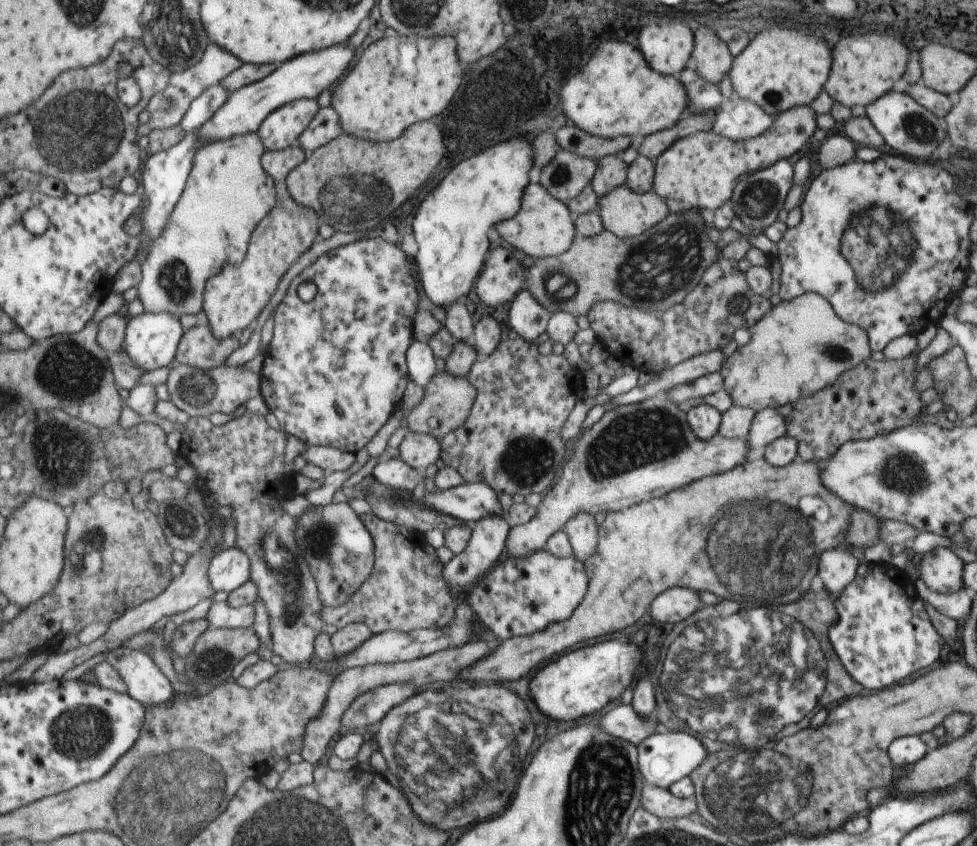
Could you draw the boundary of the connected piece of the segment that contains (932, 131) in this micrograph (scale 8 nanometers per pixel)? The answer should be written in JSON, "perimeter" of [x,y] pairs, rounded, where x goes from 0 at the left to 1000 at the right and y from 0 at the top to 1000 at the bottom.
{"perimeter":[[[927,108],[905,111],[897,121],[886,125],[886,134],[887,139],[907,165],[906,175],[927,187],[948,189],[948,184],[952,184],[968,163],[967,142],[962,142],[948,126],[942,125]]]}

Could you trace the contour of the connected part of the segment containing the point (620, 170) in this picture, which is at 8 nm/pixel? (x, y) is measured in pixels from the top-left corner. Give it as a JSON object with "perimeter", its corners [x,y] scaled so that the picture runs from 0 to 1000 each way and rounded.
{"perimeter":[[[629,183],[620,184],[610,191],[612,196],[605,220],[613,238],[616,232],[620,232],[622,227],[626,227],[641,216],[644,196],[638,188]]]}

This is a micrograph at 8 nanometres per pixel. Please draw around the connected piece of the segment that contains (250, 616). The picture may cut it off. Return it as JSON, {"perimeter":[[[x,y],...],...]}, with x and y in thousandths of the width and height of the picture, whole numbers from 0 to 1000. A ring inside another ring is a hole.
{"perimeter":[[[234,710],[221,712],[212,729],[216,743],[259,742],[262,738],[262,716],[240,717]]]}

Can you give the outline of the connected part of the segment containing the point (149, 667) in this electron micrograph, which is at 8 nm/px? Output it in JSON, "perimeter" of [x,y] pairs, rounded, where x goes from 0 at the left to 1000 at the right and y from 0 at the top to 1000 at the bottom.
{"perimeter":[[[126,764],[112,773],[111,780],[123,794],[125,803],[132,812],[132,820],[143,831],[147,831],[148,835],[171,832],[174,825],[180,823],[176,804],[167,796],[154,772]]]}

